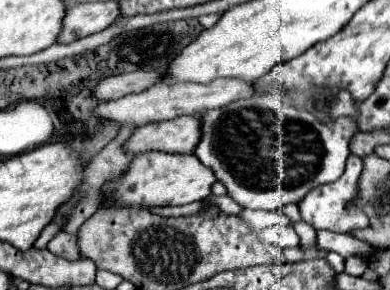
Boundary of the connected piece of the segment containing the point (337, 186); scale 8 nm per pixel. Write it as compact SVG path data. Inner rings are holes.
M349 155L345 173L335 183L329 183L329 185L323 185L323 187L315 187L311 193L305 195L305 199L299 203L301 219L305 223L309 223L313 229L329 229L329 231L337 231L337 233L351 233L355 229L367 227L369 225L369 219L365 217L365 213L359 211L357 207L347 207L347 203L357 193L357 179L359 179L361 169L363 169L361 157Z

